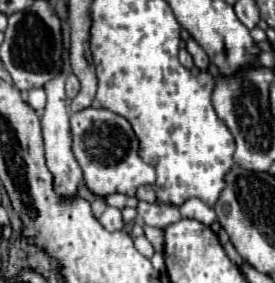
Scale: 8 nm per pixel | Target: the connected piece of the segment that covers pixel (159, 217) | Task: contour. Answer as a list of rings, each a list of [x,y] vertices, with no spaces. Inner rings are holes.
[[[140,201],[136,209],[138,209],[140,219],[146,225],[158,227],[158,229],[162,229],[162,227],[166,227],[166,225],[176,223],[176,221],[182,219],[176,205],[166,205],[166,203],[160,203],[160,201],[156,201],[156,203],[144,203],[144,201]]]

